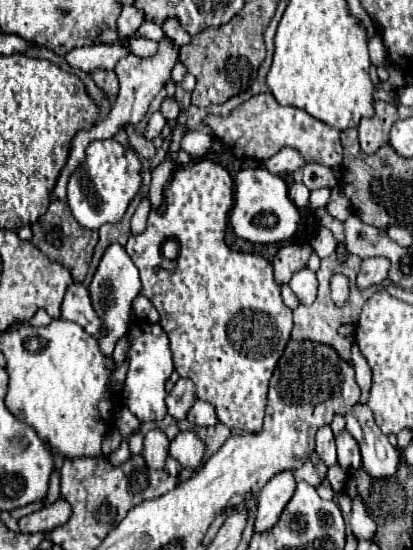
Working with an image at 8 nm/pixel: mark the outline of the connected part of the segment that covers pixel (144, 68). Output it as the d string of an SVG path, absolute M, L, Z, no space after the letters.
M161 40L161 42L159 42L159 52L157 52L153 58L143 60L143 58L137 58L137 56L127 54L125 58L121 58L121 60L117 62L115 74L117 74L119 84L121 84L121 90L119 90L119 94L117 94L117 100L115 100L113 108L111 108L109 116L107 116L103 122L91 126L89 130L81 130L81 132L75 134L75 138L73 138L73 142L71 142L69 160L67 160L67 164L65 164L65 168L61 170L61 174L59 174L59 178L57 178L57 184L55 184L55 188L53 188L53 198L67 198L67 182L69 182L69 176L83 164L83 158L87 156L85 150L87 150L87 146L89 146L93 140L111 140L111 138L115 138L115 134L117 134L119 130L127 128L129 124L131 124L131 126L137 126L137 124L145 118L151 100L153 100L155 94L165 86L165 82L171 78L171 70L173 70L173 66L175 66L175 60L177 60L177 50L173 48L173 44L171 44L169 40Z

